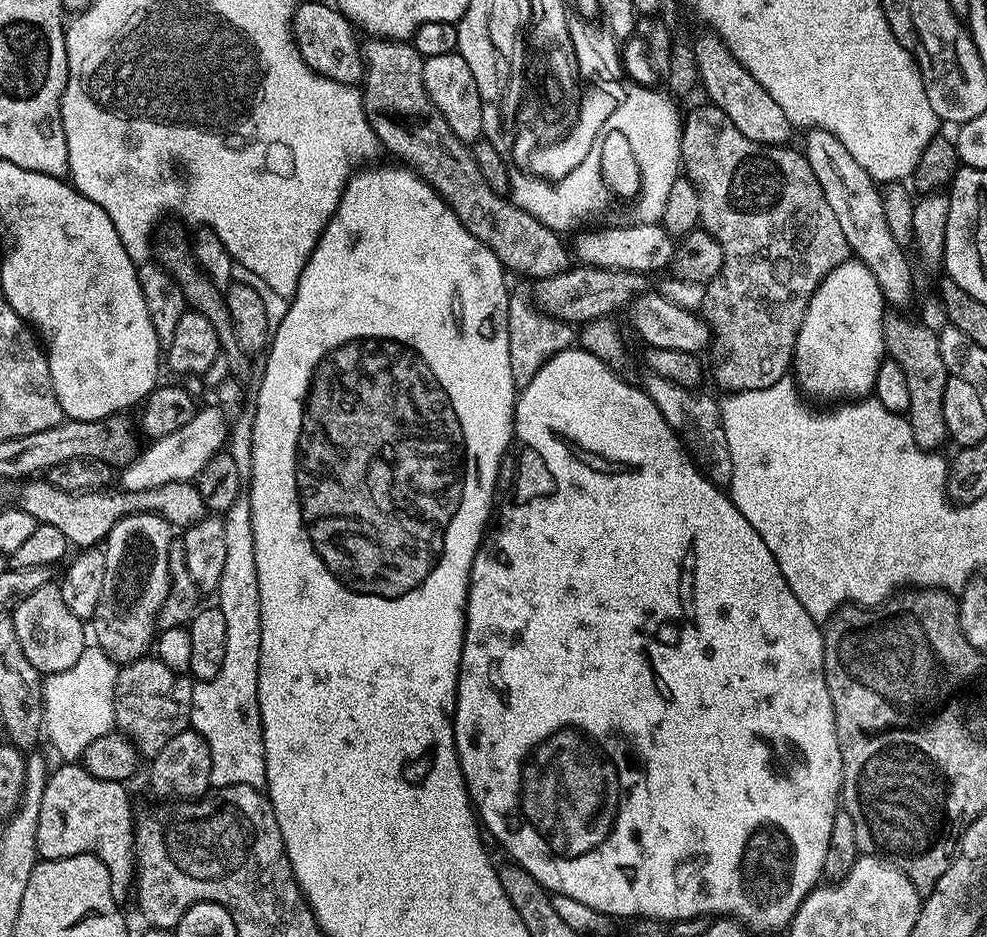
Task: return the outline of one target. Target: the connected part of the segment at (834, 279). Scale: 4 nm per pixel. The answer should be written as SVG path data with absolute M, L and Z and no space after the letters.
M849 258L843 260L838 266L834 266L830 274L822 278L818 290L814 290L806 306L802 326L798 330L791 371L794 373L794 379L801 393L813 401L844 402L849 398L867 397L878 378L878 366L886 358L882 334L885 315L884 296L880 292L874 274L870 274L870 270L862 261Z

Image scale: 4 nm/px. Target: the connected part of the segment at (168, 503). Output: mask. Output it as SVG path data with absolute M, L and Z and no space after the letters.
M32 478L21 483L20 503L18 508L21 513L32 517L37 524L55 526L61 534L66 534L69 545L77 549L95 548L108 539L110 530L118 521L135 512L149 512L160 516L173 529L183 530L204 519L206 507L204 497L197 485L189 482L170 482L169 485L157 486L150 490L137 492L108 492L112 490L85 490L82 492L67 492L54 487L44 478Z

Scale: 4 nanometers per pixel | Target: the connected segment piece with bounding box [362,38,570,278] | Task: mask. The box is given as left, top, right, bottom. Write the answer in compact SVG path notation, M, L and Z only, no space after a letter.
M372 38L369 44L363 45L362 51L364 53L364 66L366 75L362 81L362 95L364 97L364 116L370 122L372 133L375 134L377 140L380 141L383 151L386 153L393 152L397 156L395 159L401 165L407 166L412 171L418 173L421 178L427 182L435 190L442 199L444 199L450 206L450 210L454 210L454 214L458 214L458 218L462 222L462 226L466 226L470 230L470 234L474 234L474 238L478 238L478 242L482 242L486 246L490 246L490 250L494 250L494 254L501 262L504 263L505 269L509 273L517 272L520 276L532 276L531 278L539 278L541 276L553 276L559 272L566 272L570 267L569 249L564 249L561 233L555 232L550 226L542 226L542 222L538 222L538 218L534 218L534 214L526 214L526 210L522 210L516 204L513 204L508 196L499 196L494 194L494 190L490 190L490 186L486 186L486 178L482 178L482 170L478 170L478 162L474 162L472 157L472 149L467 143L460 141L454 134L454 131L447 124L446 118L442 118L442 114L438 110L438 106L434 106L434 102L430 102L430 98L426 94L426 86L422 82L422 70L424 69L424 57L418 54L418 50L413 48L411 43L402 41L400 38Z

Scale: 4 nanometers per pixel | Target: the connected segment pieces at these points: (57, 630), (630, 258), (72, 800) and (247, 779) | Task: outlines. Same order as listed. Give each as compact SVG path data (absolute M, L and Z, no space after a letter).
M48 583L30 597L17 605L11 613L14 630L18 634L18 642L22 642L22 654L41 674L51 674L70 670L78 658L82 658L82 650L86 646L85 621L78 619L62 602L59 583Z
M635 223L634 226L616 226L614 228L602 228L600 230L594 230L592 232L584 232L582 233L576 240L574 246L572 245L573 253L576 254L579 258L577 260L579 263L582 263L585 267L593 267L593 268L604 268L604 269L614 269L616 271L622 271L622 272L636 272L640 275L643 274L653 274L652 272L656 270L660 270L662 268L667 269L671 265L672 256L675 252L675 239L669 234L667 228L659 224L641 224L641 223Z
M64 762L61 768L49 775L46 790L42 794L42 810L38 814L38 838L36 851L43 859L57 860L78 854L94 854L106 866L110 874L110 890L117 902L129 899L134 884L134 815L132 804L128 801L128 792L119 780L94 778L84 769L83 763Z
M239 498L222 516L226 538L226 566L222 566L222 578L218 589L218 607L222 618L226 618L226 659L222 670L212 680L201 680L192 685L191 727L210 746L210 785L212 788L226 786L250 786L267 789L266 758L264 757L264 735L260 725L258 706L258 654L260 653L260 599L258 598L258 566L254 566L254 534L250 502Z

